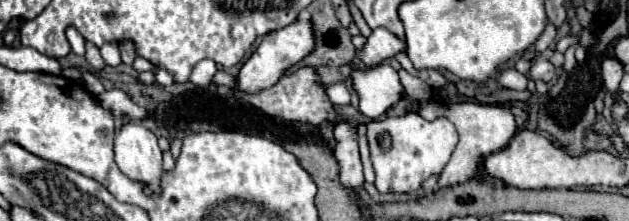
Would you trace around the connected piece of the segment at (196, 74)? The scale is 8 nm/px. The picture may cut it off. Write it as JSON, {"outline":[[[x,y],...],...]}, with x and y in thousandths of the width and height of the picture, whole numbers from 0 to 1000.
{"outline":[[[326,262],[326,271],[320,271],[310,299],[310,317],[304,335],[304,371],[313,380],[313,389],[332,389],[335,362],[339,362],[339,344],[342,344],[342,326],[345,326],[345,290],[339,271]]]}

